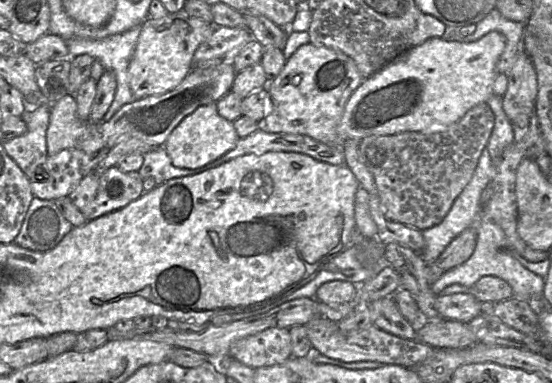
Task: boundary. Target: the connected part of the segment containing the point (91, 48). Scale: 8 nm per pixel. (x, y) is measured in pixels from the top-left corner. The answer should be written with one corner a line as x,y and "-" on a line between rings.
141,25
102,39
70,38
66,40
70,57
88,54
99,60
105,70
112,71
116,76
114,99
103,117
104,122
109,121
123,105
135,100
129,85
128,68
140,31

